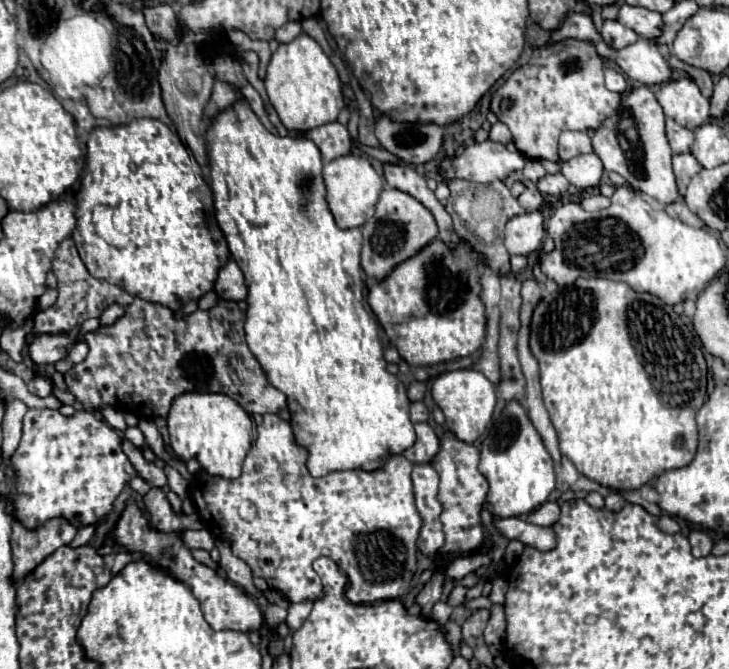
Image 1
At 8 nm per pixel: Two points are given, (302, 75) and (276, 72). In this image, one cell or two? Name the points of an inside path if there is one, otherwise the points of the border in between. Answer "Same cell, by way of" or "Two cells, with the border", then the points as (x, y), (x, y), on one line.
Same cell, by way of (289, 71)

